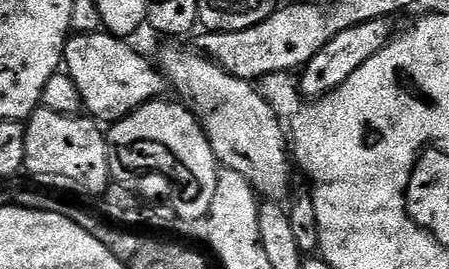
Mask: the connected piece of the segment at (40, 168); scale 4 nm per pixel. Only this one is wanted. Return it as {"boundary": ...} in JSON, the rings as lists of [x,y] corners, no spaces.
{"boundary":[[[39,107],[27,118],[24,127],[27,135],[26,174],[38,177],[45,185],[70,189],[73,193],[90,193],[97,198],[109,188],[109,143],[102,126],[96,120],[85,115],[59,115],[55,111]]]}

